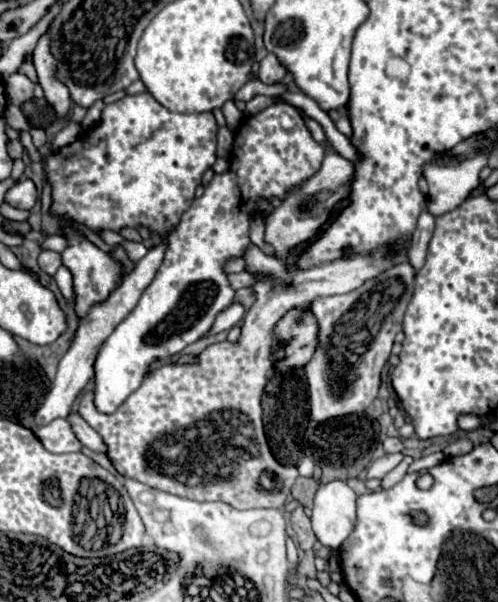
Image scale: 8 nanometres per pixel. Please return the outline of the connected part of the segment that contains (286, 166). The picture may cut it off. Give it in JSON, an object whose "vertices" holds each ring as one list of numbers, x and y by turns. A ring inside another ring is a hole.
{"vertices":[[276,103,260,111,258,115,242,121,238,135,234,137,230,169,222,175,214,175,212,181,206,185,204,195,196,197,192,205,186,209,186,213,182,215,178,223,178,229,174,229,174,233,168,237,168,249,154,281,142,293,132,313,114,329,114,333,102,343,98,351,98,359,94,365,96,369,94,403,100,413,114,413,118,405,122,405,126,397,140,387,140,381,144,379,144,375,148,373,150,365,156,359,176,355,186,345,202,339,208,333,216,315,232,303,234,289,226,281,224,261,228,257,240,257,246,245,250,243,248,225,250,225,250,217,256,213,256,199,260,197,270,199,274,195,284,197,290,187,300,185,302,181,312,177,320,169,322,159,324,159,322,145,312,139,302,117,292,105]]}

